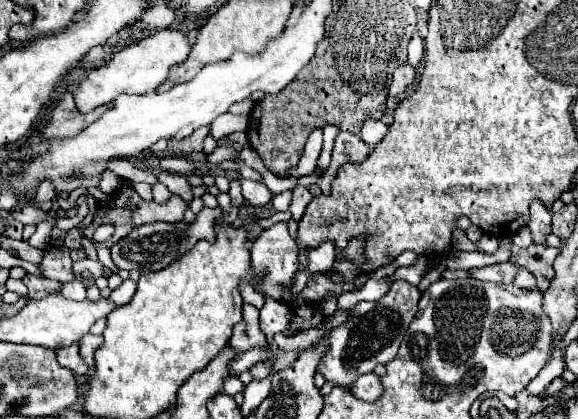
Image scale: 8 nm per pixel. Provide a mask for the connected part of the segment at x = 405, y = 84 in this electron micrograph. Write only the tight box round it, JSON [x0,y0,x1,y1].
[389,63,417,97]

